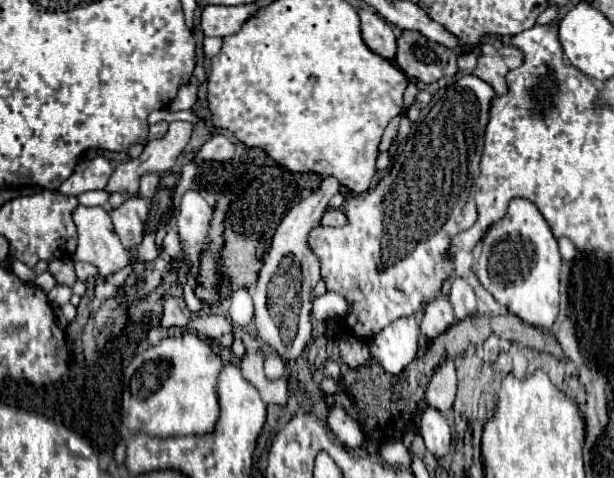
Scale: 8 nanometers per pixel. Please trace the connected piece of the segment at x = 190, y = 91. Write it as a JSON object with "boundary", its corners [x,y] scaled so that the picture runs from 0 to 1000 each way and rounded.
{"boundary":[[[301,176],[292,188],[288,205],[279,213],[275,230],[305,230],[305,226],[314,226],[318,209],[321,209],[321,180],[318,176]]]}

